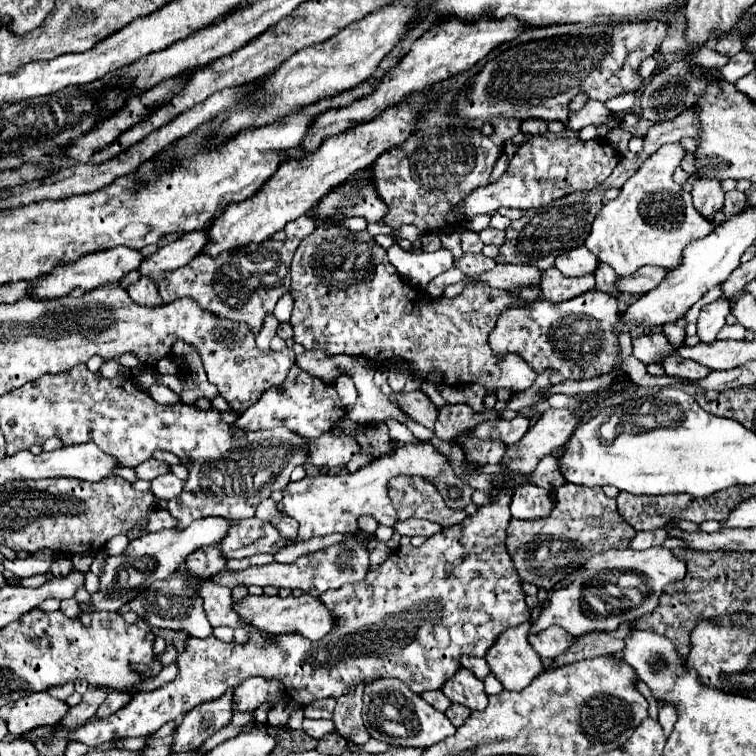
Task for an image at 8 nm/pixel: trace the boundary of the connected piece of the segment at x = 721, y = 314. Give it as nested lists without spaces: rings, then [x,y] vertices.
[[[718,299],[706,307],[702,307],[698,317],[698,337],[700,343],[714,343],[718,331],[726,323],[726,315],[730,313],[730,303],[726,299]]]

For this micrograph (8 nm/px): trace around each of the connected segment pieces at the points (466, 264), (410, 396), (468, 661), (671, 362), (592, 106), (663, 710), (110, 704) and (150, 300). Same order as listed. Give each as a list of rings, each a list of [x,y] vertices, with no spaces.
[[[464,253],[462,259],[456,261],[454,265],[460,267],[468,277],[474,277],[474,275],[482,275],[482,273],[488,273],[490,269],[494,269],[496,267],[496,261],[484,257],[482,253],[478,253],[478,255]]]
[[[412,391],[412,393],[396,393],[396,401],[400,409],[404,409],[416,423],[432,429],[436,419],[438,419],[438,407],[430,401],[428,395],[422,391]]]
[[[466,655],[464,659],[460,659],[460,663],[462,663],[462,667],[470,669],[480,679],[484,679],[486,675],[490,675],[490,667],[488,667],[488,663],[482,657],[470,657],[470,655]]]
[[[678,353],[672,355],[672,359],[666,359],[662,367],[668,375],[690,379],[690,381],[696,381],[696,379],[702,379],[702,377],[710,375],[708,367],[704,367],[704,365],[692,361],[692,359],[682,359]]]
[[[588,99],[580,111],[570,113],[570,121],[566,124],[572,131],[580,131],[586,125],[604,125],[608,127],[608,131],[612,131],[622,127],[622,119],[604,103]]]
[[[670,703],[660,705],[660,711],[658,711],[658,721],[660,721],[660,725],[664,727],[664,733],[666,733],[666,737],[668,737],[668,735],[672,733],[674,723],[676,723],[676,707],[674,707],[674,705],[670,705]]]
[[[112,691],[108,693],[106,701],[100,705],[98,715],[112,715],[112,711],[118,711],[120,707],[124,707],[130,701],[130,695],[122,693],[122,691]]]
[[[142,277],[134,285],[130,285],[128,287],[128,295],[130,295],[130,299],[134,303],[138,303],[142,307],[160,307],[162,305],[162,299],[158,295],[158,287],[148,277]]]

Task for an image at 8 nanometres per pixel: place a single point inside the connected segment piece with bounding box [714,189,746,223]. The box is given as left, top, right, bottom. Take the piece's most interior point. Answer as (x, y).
(735, 203)

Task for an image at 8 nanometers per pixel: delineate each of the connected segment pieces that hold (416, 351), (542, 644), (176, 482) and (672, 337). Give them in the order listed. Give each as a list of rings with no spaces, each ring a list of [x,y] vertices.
[[[332,223],[318,225],[316,231],[300,243],[290,265],[290,277],[290,295],[294,297],[290,323],[294,327],[294,343],[300,343],[304,349],[320,349],[328,355],[360,355],[376,363],[400,359],[406,361],[412,375],[418,375],[422,381],[430,381],[434,385],[476,383],[486,387],[486,393],[496,393],[498,389],[526,391],[536,379],[534,369],[520,359],[520,355],[494,355],[488,343],[502,311],[526,309],[530,305],[524,303],[516,291],[494,289],[488,283],[468,283],[464,291],[452,299],[424,297],[416,287],[410,287],[404,279],[400,279],[400,275],[396,275],[396,269],[388,263],[386,249],[382,249],[368,231],[352,233],[346,227]]]
[[[548,627],[548,629],[540,631],[540,635],[530,635],[528,639],[530,639],[532,647],[542,657],[556,657],[556,655],[568,651],[574,645],[574,641],[576,641],[562,627]]]
[[[168,473],[168,475],[160,475],[160,477],[156,477],[156,479],[152,481],[152,487],[150,487],[150,489],[154,491],[156,497],[168,501],[168,499],[174,499],[174,497],[178,497],[178,495],[182,493],[182,489],[184,489],[184,481],[178,479],[176,475]]]
[[[678,319],[676,323],[670,323],[668,327],[662,327],[662,333],[668,337],[668,341],[672,341],[680,347],[684,343],[684,329],[686,329],[684,319]]]

